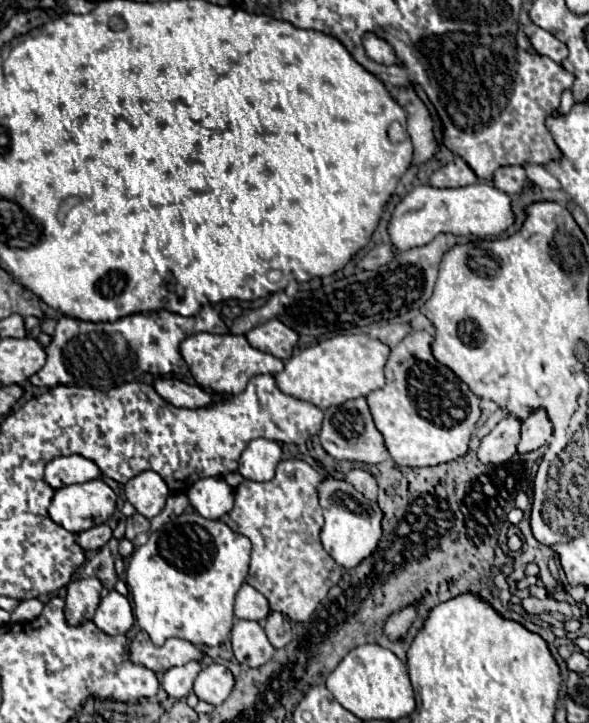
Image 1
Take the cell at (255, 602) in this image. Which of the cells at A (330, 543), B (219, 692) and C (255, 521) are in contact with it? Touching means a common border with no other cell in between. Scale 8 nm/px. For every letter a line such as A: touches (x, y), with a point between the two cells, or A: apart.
A: apart
B: apart
C: touches (260, 593)

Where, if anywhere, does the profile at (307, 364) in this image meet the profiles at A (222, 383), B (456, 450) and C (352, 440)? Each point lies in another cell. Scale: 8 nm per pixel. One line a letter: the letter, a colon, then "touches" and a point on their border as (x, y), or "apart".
A: touches (282, 369)
B: touches (383, 374)
C: touches (344, 401)

